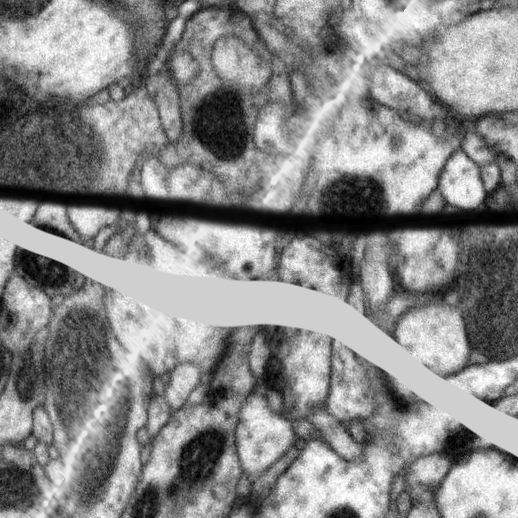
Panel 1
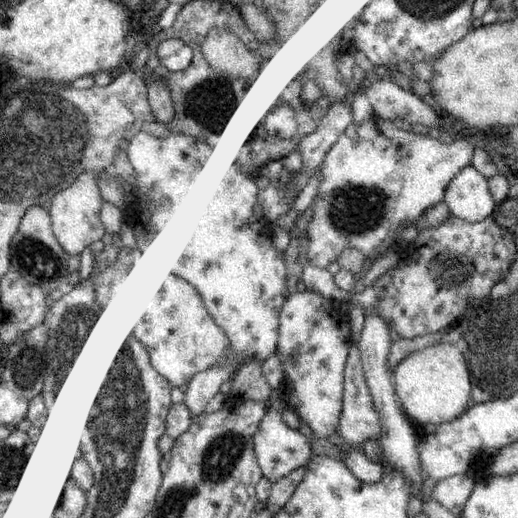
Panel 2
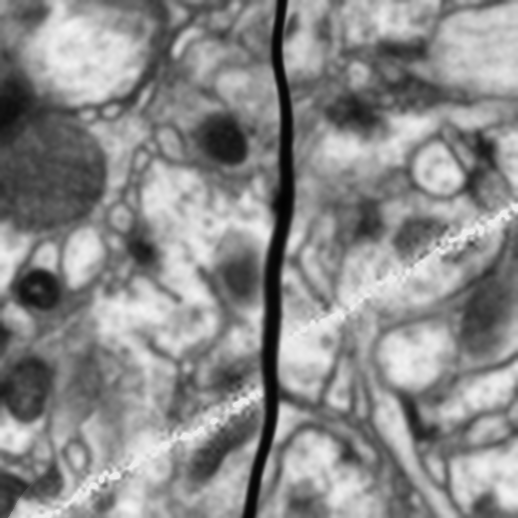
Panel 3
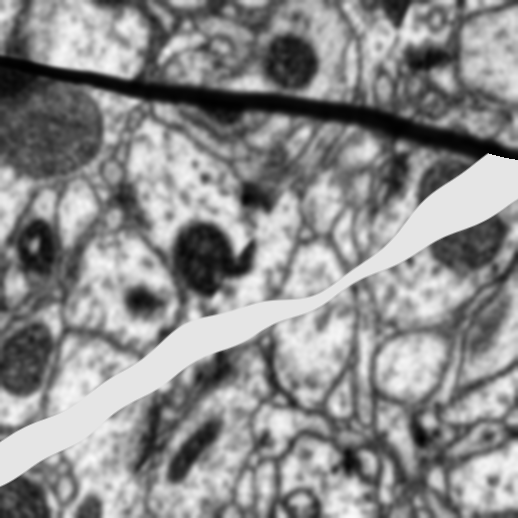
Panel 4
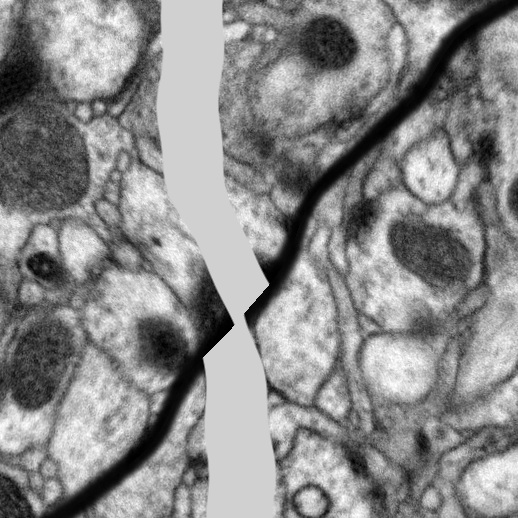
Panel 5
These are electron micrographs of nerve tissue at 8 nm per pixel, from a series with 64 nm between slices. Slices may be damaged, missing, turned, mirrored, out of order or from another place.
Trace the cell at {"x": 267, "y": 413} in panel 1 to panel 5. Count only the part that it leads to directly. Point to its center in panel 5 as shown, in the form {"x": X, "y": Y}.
{"x": 276, "y": 427}

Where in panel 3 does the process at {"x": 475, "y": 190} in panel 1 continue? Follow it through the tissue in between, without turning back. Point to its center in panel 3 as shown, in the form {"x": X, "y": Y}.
{"x": 434, "y": 169}

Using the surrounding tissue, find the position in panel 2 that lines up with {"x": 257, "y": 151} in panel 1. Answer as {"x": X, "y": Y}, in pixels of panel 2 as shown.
{"x": 268, "y": 137}

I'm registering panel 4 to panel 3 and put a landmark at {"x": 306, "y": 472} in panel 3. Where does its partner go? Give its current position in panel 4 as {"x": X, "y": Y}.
{"x": 305, "y": 479}

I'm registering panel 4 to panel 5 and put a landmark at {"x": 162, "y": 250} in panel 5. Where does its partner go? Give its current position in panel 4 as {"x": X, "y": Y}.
{"x": 147, "y": 203}

